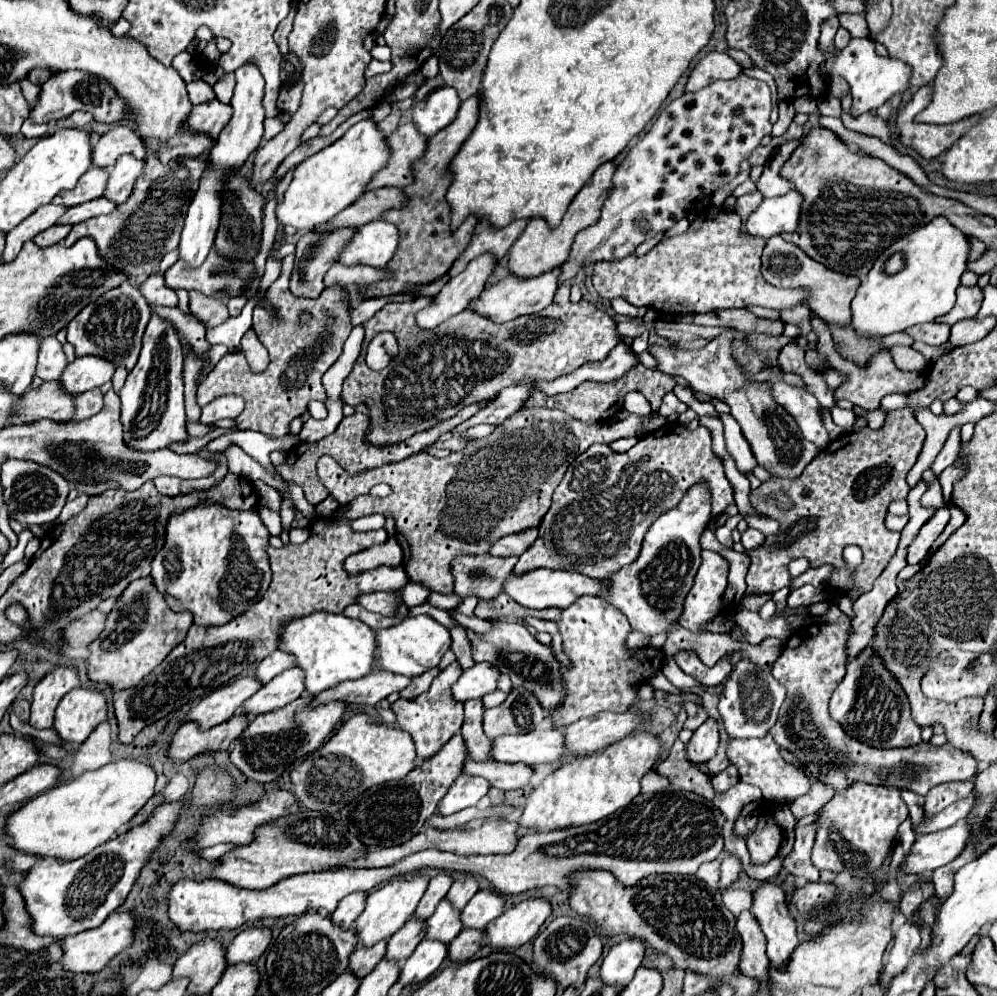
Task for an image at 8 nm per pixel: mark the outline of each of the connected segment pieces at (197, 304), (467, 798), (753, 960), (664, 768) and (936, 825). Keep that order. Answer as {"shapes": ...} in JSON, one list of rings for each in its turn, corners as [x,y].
{"shapes":[[[[189,292],[189,298],[191,298],[191,302],[189,302],[191,314],[197,320],[201,320],[205,324],[205,328],[215,328],[229,318],[229,310],[223,302],[215,300],[211,296],[199,294],[199,292]]],[[[461,774],[449,792],[443,796],[439,804],[439,814],[455,814],[463,808],[475,806],[485,794],[489,792],[489,782],[481,776],[471,776],[471,774]]],[[[741,912],[737,916],[737,932],[743,938],[741,968],[747,976],[757,980],[767,980],[769,958],[765,954],[765,936],[751,912]]],[[[675,740],[669,756],[659,762],[657,774],[667,778],[671,788],[675,788],[675,790],[691,790],[709,800],[719,798],[719,794],[713,790],[711,776],[701,772],[701,768],[697,764],[687,760],[685,744],[681,740]]],[[[971,792],[967,798],[957,800],[955,804],[951,804],[949,808],[945,808],[945,810],[939,812],[937,816],[933,816],[933,820],[923,820],[919,832],[921,832],[921,834],[927,834],[927,832],[935,832],[935,830],[943,830],[943,828],[947,828],[947,826],[953,826],[955,822],[967,818],[967,814],[975,808],[977,800],[979,800],[977,794]]]]}

